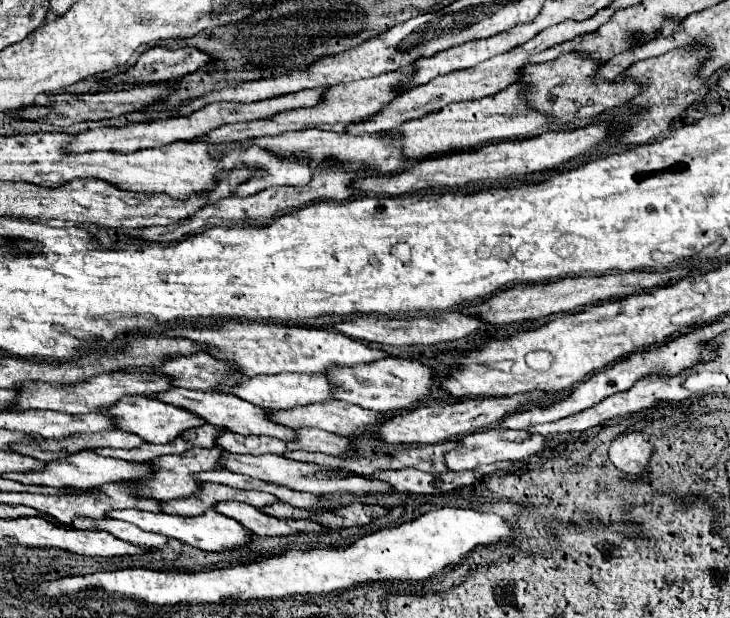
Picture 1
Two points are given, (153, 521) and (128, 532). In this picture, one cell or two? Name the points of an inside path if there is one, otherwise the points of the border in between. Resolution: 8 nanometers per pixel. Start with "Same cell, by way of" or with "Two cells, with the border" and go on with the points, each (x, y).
Two cells, with the border (106, 517), (134, 524), (141, 530), (146, 530), (147, 532), (154, 532), (160, 534), (166, 536), (168, 539)

